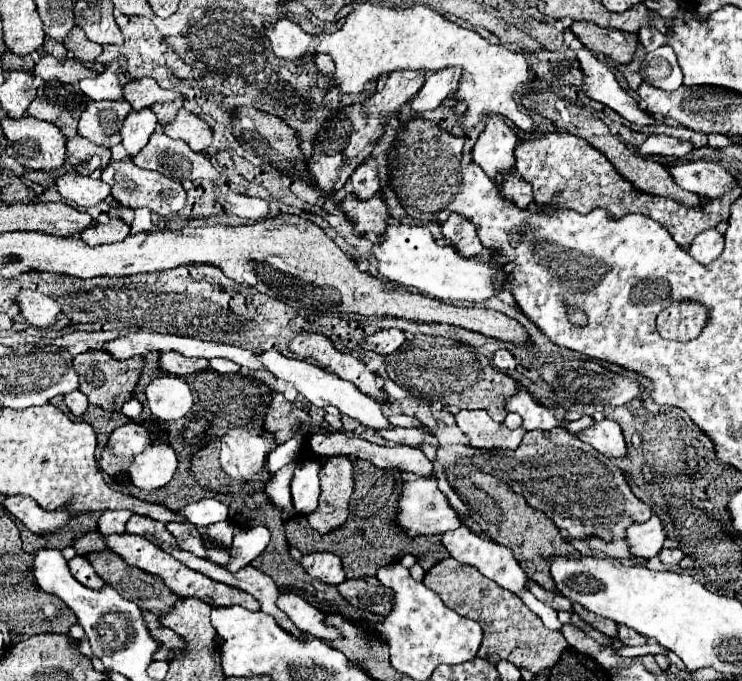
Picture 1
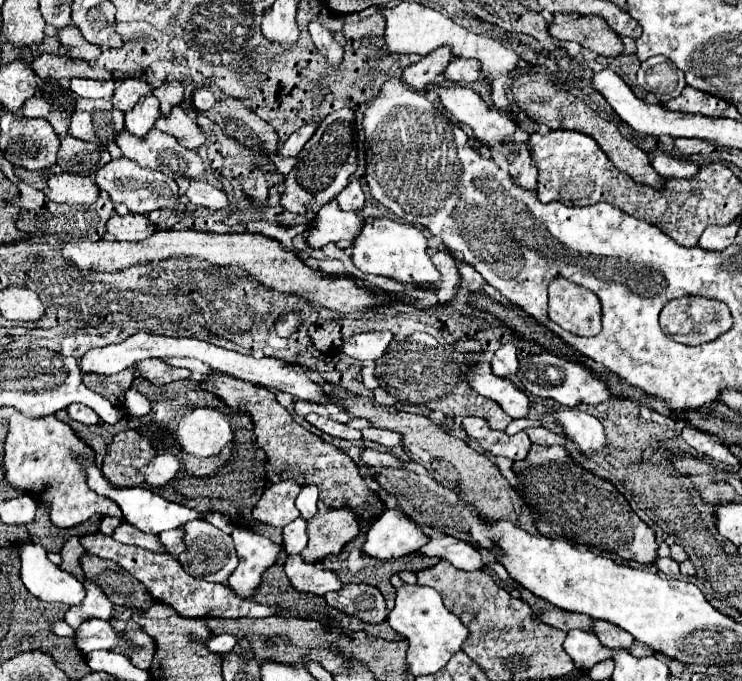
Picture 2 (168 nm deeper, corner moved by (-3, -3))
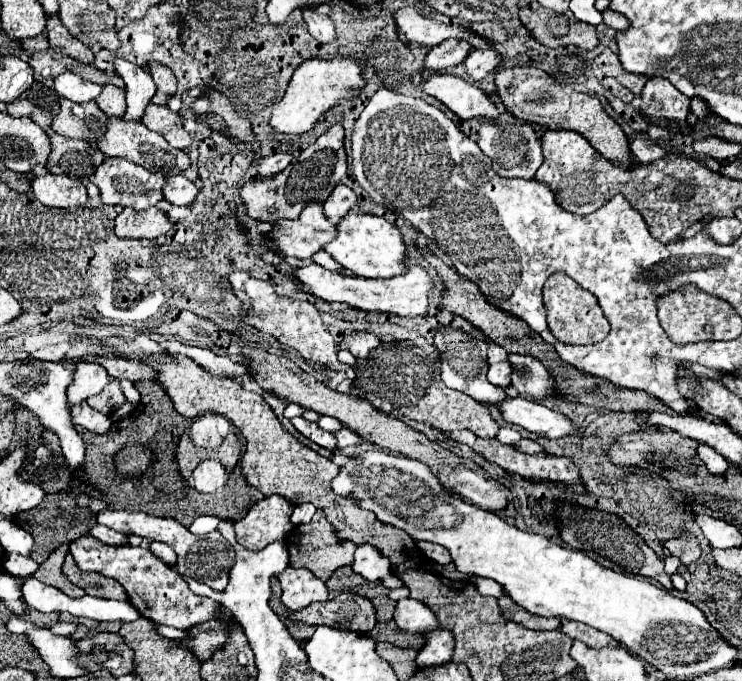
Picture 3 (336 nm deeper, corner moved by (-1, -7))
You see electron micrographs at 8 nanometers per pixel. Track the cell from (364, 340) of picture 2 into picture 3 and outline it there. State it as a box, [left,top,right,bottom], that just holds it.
[340,333,380,357]

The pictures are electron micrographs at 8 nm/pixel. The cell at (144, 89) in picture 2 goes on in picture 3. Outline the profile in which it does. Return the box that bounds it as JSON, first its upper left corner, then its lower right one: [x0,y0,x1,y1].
[94,85,126,117]

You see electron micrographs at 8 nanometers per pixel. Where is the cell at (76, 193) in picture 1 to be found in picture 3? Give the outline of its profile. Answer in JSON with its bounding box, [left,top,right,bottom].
[30,175,88,207]

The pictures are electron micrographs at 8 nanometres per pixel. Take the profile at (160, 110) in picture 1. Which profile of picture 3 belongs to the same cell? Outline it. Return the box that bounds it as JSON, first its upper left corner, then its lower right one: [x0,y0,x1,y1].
[148,61,176,105]

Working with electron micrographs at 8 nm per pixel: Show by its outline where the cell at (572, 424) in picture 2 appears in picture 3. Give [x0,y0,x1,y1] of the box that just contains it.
[498,397,574,439]

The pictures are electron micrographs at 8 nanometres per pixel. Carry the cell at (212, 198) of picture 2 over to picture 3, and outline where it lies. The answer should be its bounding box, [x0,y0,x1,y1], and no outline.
[164,175,196,205]

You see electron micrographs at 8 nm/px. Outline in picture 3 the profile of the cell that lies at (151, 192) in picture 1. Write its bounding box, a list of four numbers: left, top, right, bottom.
[88,157,164,209]

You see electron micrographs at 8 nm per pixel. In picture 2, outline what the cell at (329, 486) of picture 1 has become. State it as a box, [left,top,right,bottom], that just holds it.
[300,501,358,563]

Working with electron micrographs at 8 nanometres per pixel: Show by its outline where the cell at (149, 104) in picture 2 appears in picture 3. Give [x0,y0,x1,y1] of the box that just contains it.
[114,59,156,121]

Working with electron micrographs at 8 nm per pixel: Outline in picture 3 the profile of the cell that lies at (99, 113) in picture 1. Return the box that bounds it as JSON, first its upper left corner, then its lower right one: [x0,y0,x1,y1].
[50,99,106,141]

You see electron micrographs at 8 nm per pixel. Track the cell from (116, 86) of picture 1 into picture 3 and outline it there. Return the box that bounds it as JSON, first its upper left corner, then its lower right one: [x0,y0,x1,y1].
[54,73,102,103]

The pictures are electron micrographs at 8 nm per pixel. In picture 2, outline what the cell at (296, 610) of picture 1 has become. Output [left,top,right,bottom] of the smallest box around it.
[80,533,282,619]

